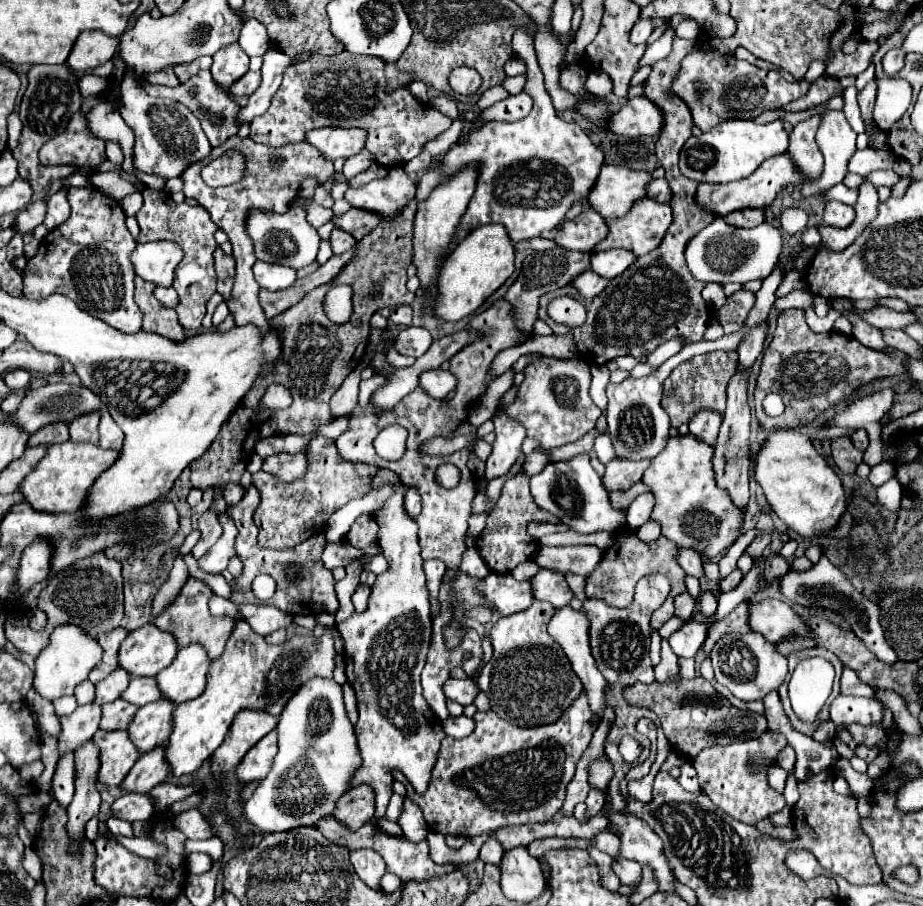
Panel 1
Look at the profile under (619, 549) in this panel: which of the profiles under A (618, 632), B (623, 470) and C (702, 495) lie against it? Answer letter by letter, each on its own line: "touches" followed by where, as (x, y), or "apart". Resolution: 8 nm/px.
A: touches (634, 595)
B: apart
C: touches (670, 540)

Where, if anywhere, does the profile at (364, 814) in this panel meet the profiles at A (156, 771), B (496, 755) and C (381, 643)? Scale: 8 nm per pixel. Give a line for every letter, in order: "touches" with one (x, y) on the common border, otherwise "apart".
A: apart
B: apart
C: touches (370, 790)

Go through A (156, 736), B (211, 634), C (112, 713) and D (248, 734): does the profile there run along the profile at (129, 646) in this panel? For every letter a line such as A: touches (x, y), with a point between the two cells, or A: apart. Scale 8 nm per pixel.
A: apart
B: touches (168, 632)
C: apart
D: apart

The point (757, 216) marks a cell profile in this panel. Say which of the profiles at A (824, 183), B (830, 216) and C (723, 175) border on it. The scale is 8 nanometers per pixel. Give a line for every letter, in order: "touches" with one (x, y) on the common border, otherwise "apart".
A: apart
B: apart
C: apart

